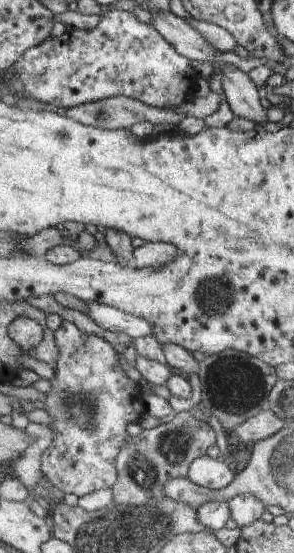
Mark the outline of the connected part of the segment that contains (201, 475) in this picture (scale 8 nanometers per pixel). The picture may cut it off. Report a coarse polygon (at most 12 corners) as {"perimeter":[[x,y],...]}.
{"perimeter":[[224,459],[193,461],[188,478],[203,488],[224,489],[234,473]]}

